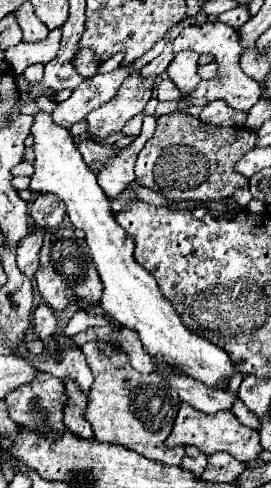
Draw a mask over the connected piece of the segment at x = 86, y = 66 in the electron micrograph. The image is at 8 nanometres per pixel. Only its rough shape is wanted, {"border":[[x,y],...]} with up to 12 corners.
{"border":[[91,49],[75,55],[73,65],[83,77],[97,73],[99,61]]}

